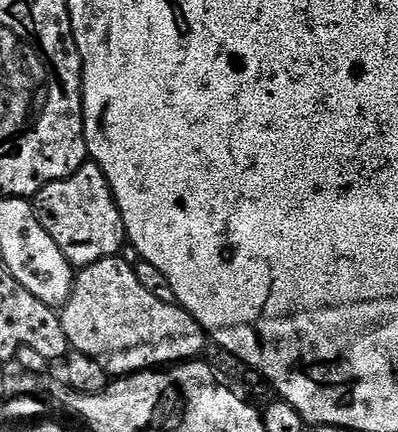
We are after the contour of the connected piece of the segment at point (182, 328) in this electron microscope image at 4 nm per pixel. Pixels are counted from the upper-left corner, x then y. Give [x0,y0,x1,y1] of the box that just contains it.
[59,256,206,376]

